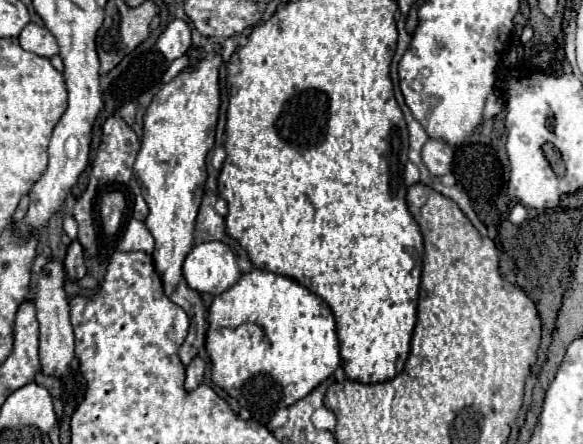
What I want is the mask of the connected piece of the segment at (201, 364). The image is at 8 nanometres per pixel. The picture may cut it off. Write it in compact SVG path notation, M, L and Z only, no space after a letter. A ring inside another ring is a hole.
M201 356L193 358L193 362L187 366L187 380L185 380L185 388L187 390L195 390L205 374L205 360Z

